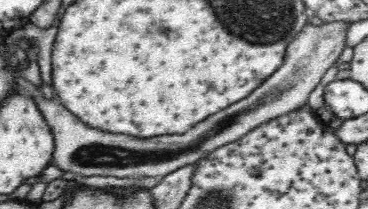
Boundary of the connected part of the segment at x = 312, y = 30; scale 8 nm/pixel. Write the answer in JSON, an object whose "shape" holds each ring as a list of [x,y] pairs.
{"shape":[[[324,22],[322,25],[306,24],[300,33],[288,44],[281,68],[278,68],[250,97],[230,105],[228,109],[208,117],[190,133],[184,135],[166,135],[166,137],[126,137],[106,133],[102,129],[92,129],[86,123],[78,121],[78,117],[70,115],[70,111],[54,101],[42,97],[40,89],[34,89],[32,97],[40,114],[49,126],[55,141],[52,163],[62,171],[71,171],[84,177],[102,175],[102,177],[132,177],[146,175],[161,179],[168,173],[182,166],[196,163],[212,150],[236,141],[251,133],[257,126],[268,120],[293,112],[297,108],[306,107],[308,96],[320,83],[324,73],[335,65],[346,46],[346,29],[348,22]]]}

